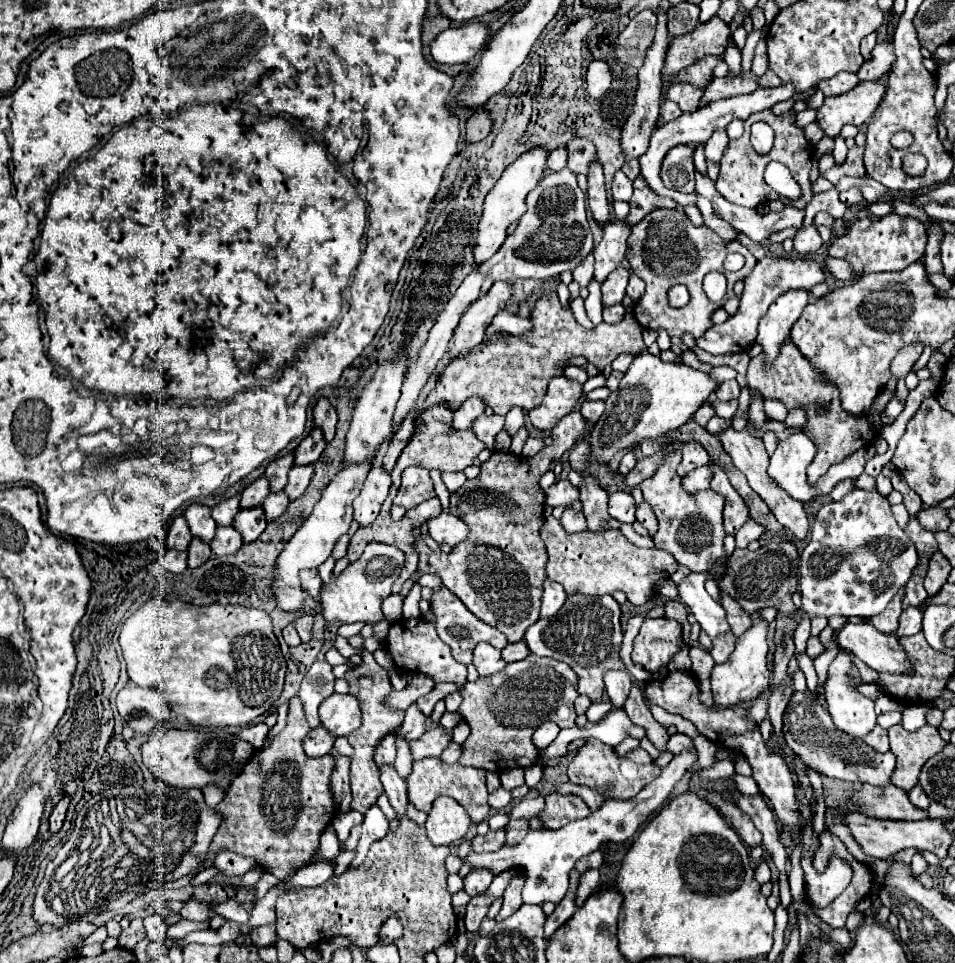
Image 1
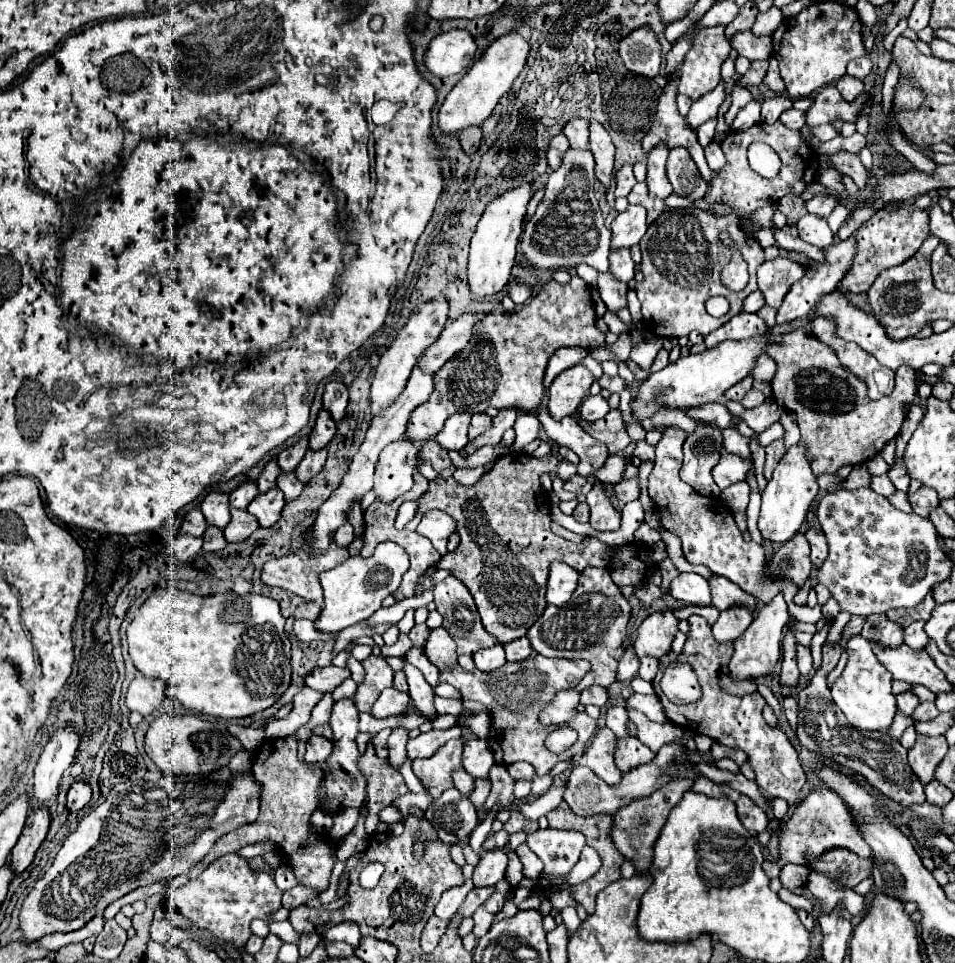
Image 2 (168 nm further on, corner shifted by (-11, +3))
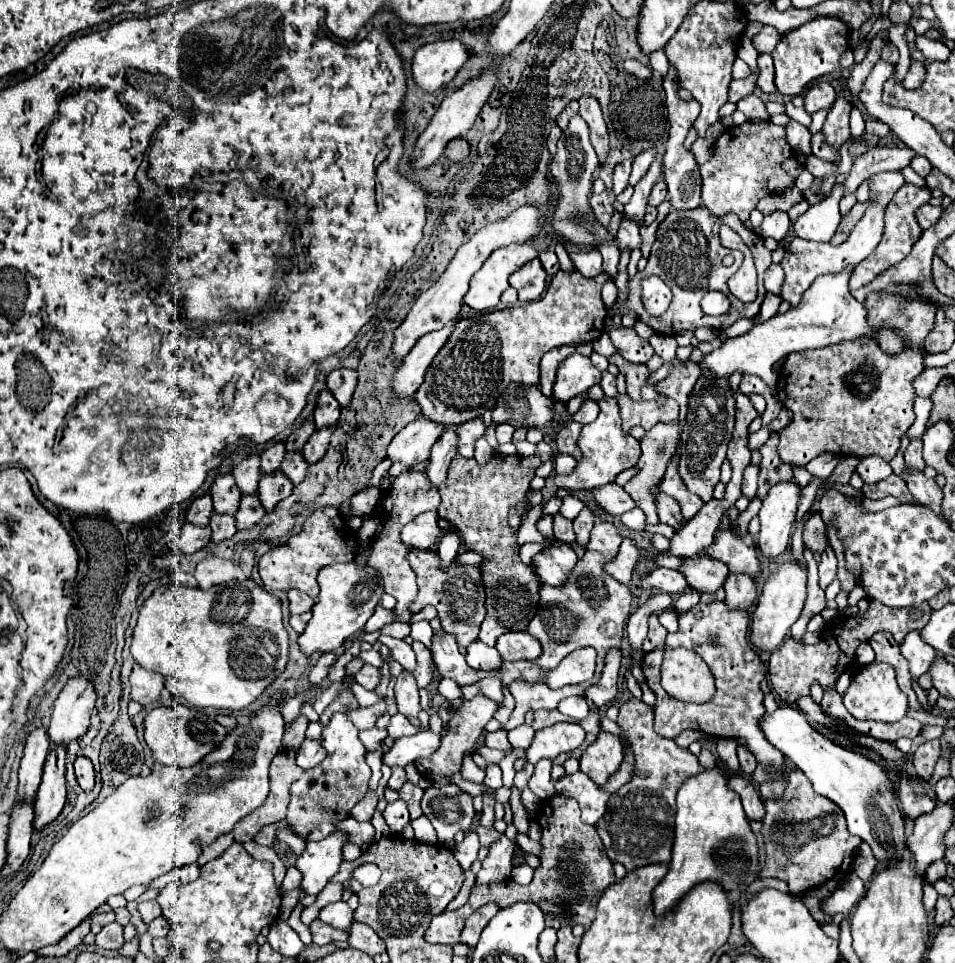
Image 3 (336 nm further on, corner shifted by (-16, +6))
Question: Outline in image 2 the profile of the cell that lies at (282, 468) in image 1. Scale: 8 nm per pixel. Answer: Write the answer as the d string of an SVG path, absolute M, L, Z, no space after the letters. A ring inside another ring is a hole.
M307 437L299 439L295 445L283 449L279 455L277 455L277 461L279 461L279 467L281 471L295 471L295 467L301 463L305 451L309 449L309 441Z

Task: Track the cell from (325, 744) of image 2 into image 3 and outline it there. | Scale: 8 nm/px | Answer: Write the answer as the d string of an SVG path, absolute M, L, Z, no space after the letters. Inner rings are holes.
M304 740L298 754L296 754L296 764L300 768L314 768L326 758L326 750L320 744L320 740Z

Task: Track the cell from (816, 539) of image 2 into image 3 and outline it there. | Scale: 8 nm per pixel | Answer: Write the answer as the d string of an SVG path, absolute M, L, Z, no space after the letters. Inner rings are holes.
M828 544L828 548L820 554L820 564L818 564L818 570L820 570L820 588L826 588L834 578L836 578L836 554L832 550L832 546Z

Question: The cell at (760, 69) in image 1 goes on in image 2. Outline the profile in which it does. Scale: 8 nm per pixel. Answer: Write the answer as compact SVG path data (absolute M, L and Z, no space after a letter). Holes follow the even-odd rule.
M767 59L765 61L755 61L755 63L751 63L749 71L741 77L739 85L741 87L757 87L757 85L761 85L765 73L767 73Z

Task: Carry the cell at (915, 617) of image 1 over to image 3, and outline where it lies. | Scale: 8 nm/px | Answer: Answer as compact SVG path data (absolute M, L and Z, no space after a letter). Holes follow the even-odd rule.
M912 630L912 632L908 632L908 636L902 642L902 652L904 652L904 658L910 662L910 672L912 672L912 678L914 678L914 690L918 694L918 700L922 702L922 706L930 708L926 704L926 694L916 684L916 680L918 680L918 676L922 676L928 670L932 656L936 656L936 650L920 638L920 630Z

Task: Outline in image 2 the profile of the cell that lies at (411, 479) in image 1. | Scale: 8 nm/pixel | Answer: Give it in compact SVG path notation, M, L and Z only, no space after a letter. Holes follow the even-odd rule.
M507 453L507 455L499 457L493 463L493 467L489 471L485 471L485 475L471 487L457 483L453 477L447 477L447 479L437 477L433 481L429 481L429 491L419 499L415 517L405 526L405 529L415 530L423 514L432 509L446 512L455 519L457 532L460 536L459 547L453 553L443 555L441 561L437 563L437 567L449 569L461 583L467 585L467 589L471 591L471 595L477 603L485 631L489 635L493 635L497 639L497 643L505 643L505 641L523 637L527 633L527 629L541 617L541 613L545 611L545 605L547 605L547 601L545 601L547 571L553 561L565 561L579 571L583 571L587 565L607 567L607 557L603 557L603 553L607 553L607 545L603 545L597 537L585 537L583 543L575 545L571 541L565 541L563 537L553 535L549 529L549 525L551 525L549 505L547 505L549 497L545 491L539 489L541 487L539 475L543 475L547 471L555 471L557 465L559 465L559 461L553 455L535 459L527 453Z

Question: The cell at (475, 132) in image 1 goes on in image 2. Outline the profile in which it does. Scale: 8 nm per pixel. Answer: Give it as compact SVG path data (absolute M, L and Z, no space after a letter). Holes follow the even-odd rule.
M467 127L461 133L457 133L457 137L459 137L459 143L461 143L463 151L469 153L469 155L475 153L481 145L481 129L479 127Z

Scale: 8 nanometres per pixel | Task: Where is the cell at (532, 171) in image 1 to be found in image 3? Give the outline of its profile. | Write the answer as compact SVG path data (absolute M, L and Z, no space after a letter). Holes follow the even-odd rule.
M510 244L494 250L482 268L472 276L464 302L478 312L494 310L500 302L502 292L510 286L510 274L514 274L514 270L520 270L520 266L536 256L538 252L530 244Z

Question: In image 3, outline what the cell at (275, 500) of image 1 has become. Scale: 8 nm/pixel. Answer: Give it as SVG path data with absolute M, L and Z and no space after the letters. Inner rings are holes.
M286 454L282 464L280 464L280 470L284 476L288 476L292 480L294 486L298 486L304 476L306 476L306 470L308 470L308 464L304 462L302 454Z

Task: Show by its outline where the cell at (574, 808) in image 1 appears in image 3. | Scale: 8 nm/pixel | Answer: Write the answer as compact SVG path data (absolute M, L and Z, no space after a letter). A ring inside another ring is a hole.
M552 796L548 802L542 804L542 808L536 812L536 820L542 828L542 864L534 872L534 880L528 886L520 886L516 882L496 882L496 884L476 884L472 888L472 894L468 902L454 910L454 912L442 912L436 914L424 934L424 940L428 944L448 944L454 946L460 942L460 932L464 928L466 918L476 912L480 906L488 902L496 902L500 908L508 908L516 902L534 902L540 906L546 918L546 926L558 928L570 924L582 924L588 928L592 920L596 918L596 904L606 886L614 882L614 868L612 862L604 850L604 844L596 832L596 826L584 824L580 820L580 806L576 800L566 796Z

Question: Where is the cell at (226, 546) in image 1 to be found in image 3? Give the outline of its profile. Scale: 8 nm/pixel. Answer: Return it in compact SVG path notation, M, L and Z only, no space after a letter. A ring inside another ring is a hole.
M242 496L240 500L240 508L236 512L236 528L238 530L246 530L252 528L254 524L258 524L264 516L264 508L260 506L258 496Z

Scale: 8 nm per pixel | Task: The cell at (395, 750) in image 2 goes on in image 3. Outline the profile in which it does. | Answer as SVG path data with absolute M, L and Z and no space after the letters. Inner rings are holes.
M402 672L396 678L396 704L398 704L398 712L404 714L408 720L410 718L418 718L422 706L420 706L420 694L418 694L418 686L416 680L410 672Z

